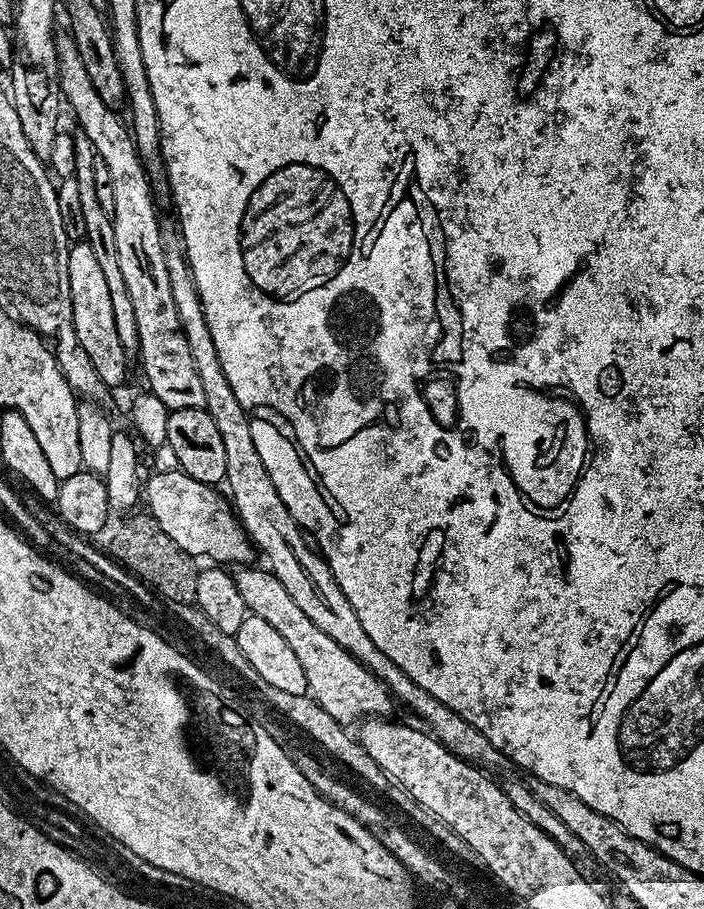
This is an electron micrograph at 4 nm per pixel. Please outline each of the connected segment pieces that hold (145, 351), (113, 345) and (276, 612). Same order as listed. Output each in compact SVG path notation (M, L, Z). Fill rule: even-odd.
M62 30L55 33L56 48L57 48L57 68L60 71L60 95L63 103L72 107L72 112L76 115L76 120L79 131L86 134L86 138L90 138L90 142L94 146L97 157L106 162L106 170L110 170L110 186L114 189L114 210L111 212L112 225L114 226L114 243L118 246L118 267L122 269L122 278L126 281L126 291L130 293L130 302L134 306L134 319L138 322L138 342L140 350L138 359L144 367L144 376L148 379L147 391L151 395L157 396L169 410L194 410L195 408L204 407L206 402L206 393L202 391L202 382L198 379L198 370L194 370L194 358L190 358L190 346L186 342L186 334L182 330L182 322L178 322L178 309L174 306L174 293L170 291L170 274L166 271L166 254L162 250L162 236L160 234L161 219L156 218L156 204L154 193L152 191L151 181L148 179L148 172L144 169L144 161L141 160L136 143L132 140L132 134L127 123L120 121L121 117L114 111L110 110L110 106L106 106L106 102L102 102L102 98L98 98L98 90L94 90L94 85L90 83L90 74L86 74L86 66L82 63L82 54L78 54L78 46L74 42L74 38L67 31Z
M76 242L69 247L68 269L70 298L74 306L74 330L78 334L78 342L82 342L82 350L86 350L94 370L98 370L98 378L102 378L109 390L116 390L128 376L130 356L122 350L122 342L118 342L118 330L114 326L114 305L110 303L110 289L106 287L106 278L95 258L94 250L90 250L86 242Z
M240 566L235 569L238 594L242 594L242 602L251 615L270 622L270 626L274 626L274 630L278 630L278 634L286 638L286 643L290 645L290 650L294 650L302 670L306 673L308 695L313 702L322 706L322 710L326 710L330 718L345 726L352 726L352 723L355 725L365 718L387 717L392 704L394 705L394 697L384 683L362 662L342 650L342 646L338 646L338 642L334 642L330 634L322 634L322 630L318 630L318 626L314 626L314 622L306 618L305 612L294 603L286 586L278 582L271 570L256 567Z

